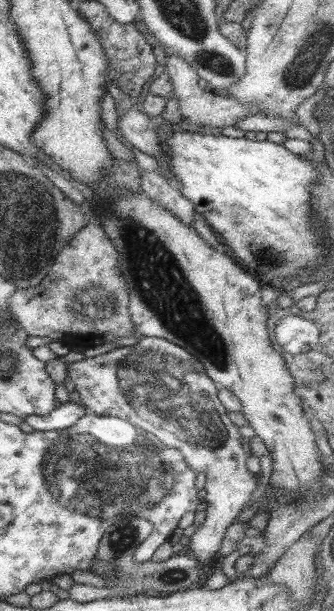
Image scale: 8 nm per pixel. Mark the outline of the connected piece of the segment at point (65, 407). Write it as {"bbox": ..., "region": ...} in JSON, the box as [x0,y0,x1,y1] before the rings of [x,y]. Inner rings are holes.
{"bbox":[25,402,88,431],"region":[[[65,402],[65,404],[59,404],[55,410],[52,410],[45,416],[27,416],[25,421],[29,426],[32,426],[34,430],[38,431],[52,431],[67,429],[77,421],[85,416],[88,408],[83,404],[76,404],[75,402]]]}

